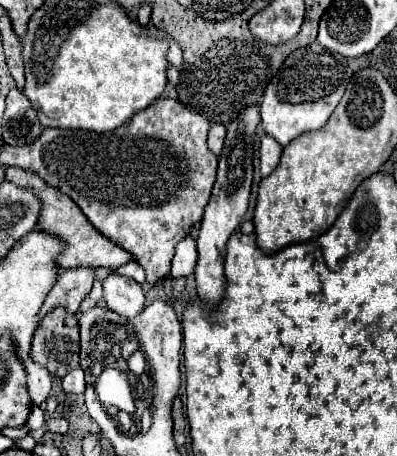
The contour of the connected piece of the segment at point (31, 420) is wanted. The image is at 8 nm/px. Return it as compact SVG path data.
M34 405L32 407L32 413L30 413L30 417L28 417L28 427L30 429L38 429L38 427L42 427L46 421L44 421L44 411L38 407L38 405Z

